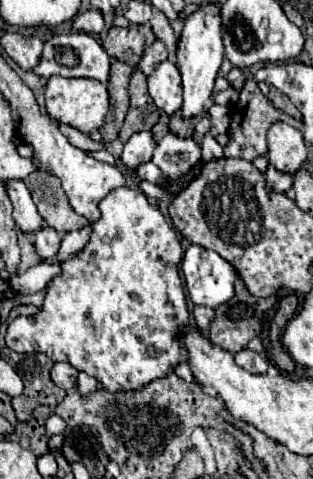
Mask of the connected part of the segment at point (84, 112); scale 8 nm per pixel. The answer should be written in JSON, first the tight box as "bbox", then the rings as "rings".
{"bbox":[46,76,108,134],"rings":[[[52,76],[46,84],[46,112],[60,124],[74,126],[76,130],[90,134],[104,124],[104,116],[108,114],[108,90],[104,82],[90,78],[62,78]]]}

